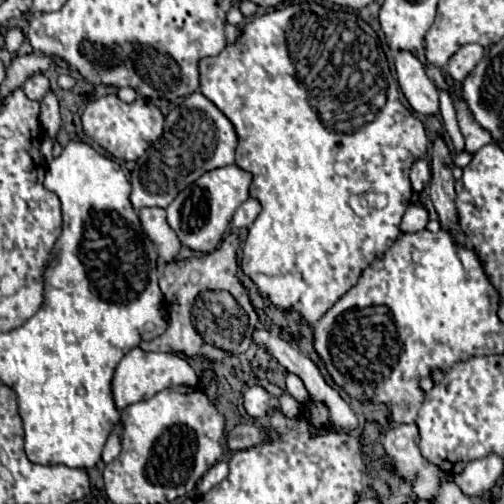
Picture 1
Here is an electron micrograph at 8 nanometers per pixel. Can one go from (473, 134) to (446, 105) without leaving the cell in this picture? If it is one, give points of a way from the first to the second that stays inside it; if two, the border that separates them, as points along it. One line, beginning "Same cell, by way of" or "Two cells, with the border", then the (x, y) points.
Two cells, with the border (455, 102), (454, 108), (456, 108), (458, 124), (460, 126), (462, 134), (464, 135), (464, 140), (466, 140), (465, 151)

